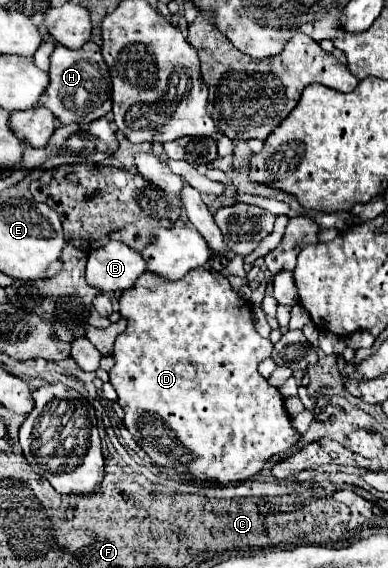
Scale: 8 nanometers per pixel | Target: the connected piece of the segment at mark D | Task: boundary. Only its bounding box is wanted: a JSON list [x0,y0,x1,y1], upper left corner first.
[110,267,298,485]

